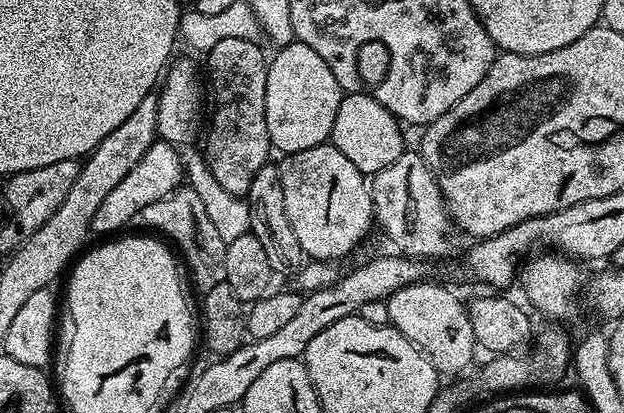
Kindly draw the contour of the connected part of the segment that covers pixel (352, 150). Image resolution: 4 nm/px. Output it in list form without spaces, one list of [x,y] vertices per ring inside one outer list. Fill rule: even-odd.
[[[349,93],[342,98],[339,109],[335,113],[335,125],[331,142],[334,147],[359,169],[362,175],[372,177],[385,167],[394,166],[401,155],[402,124],[396,115],[383,106],[372,94]]]

